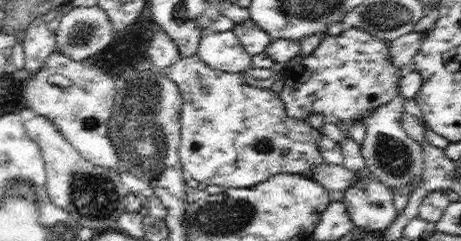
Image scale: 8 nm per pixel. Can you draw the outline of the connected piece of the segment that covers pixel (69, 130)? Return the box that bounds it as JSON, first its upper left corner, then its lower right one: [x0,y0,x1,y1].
[23,52,123,172]

